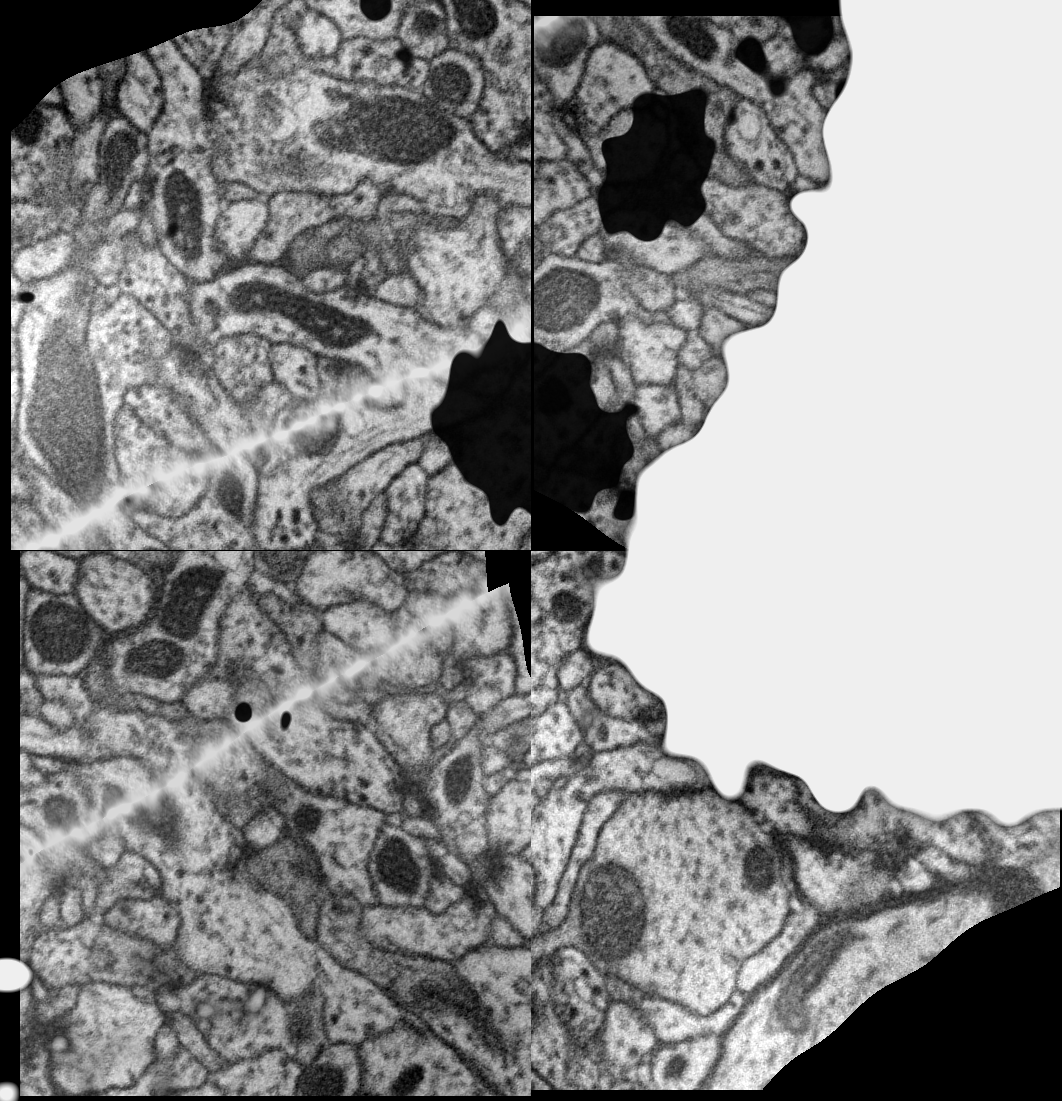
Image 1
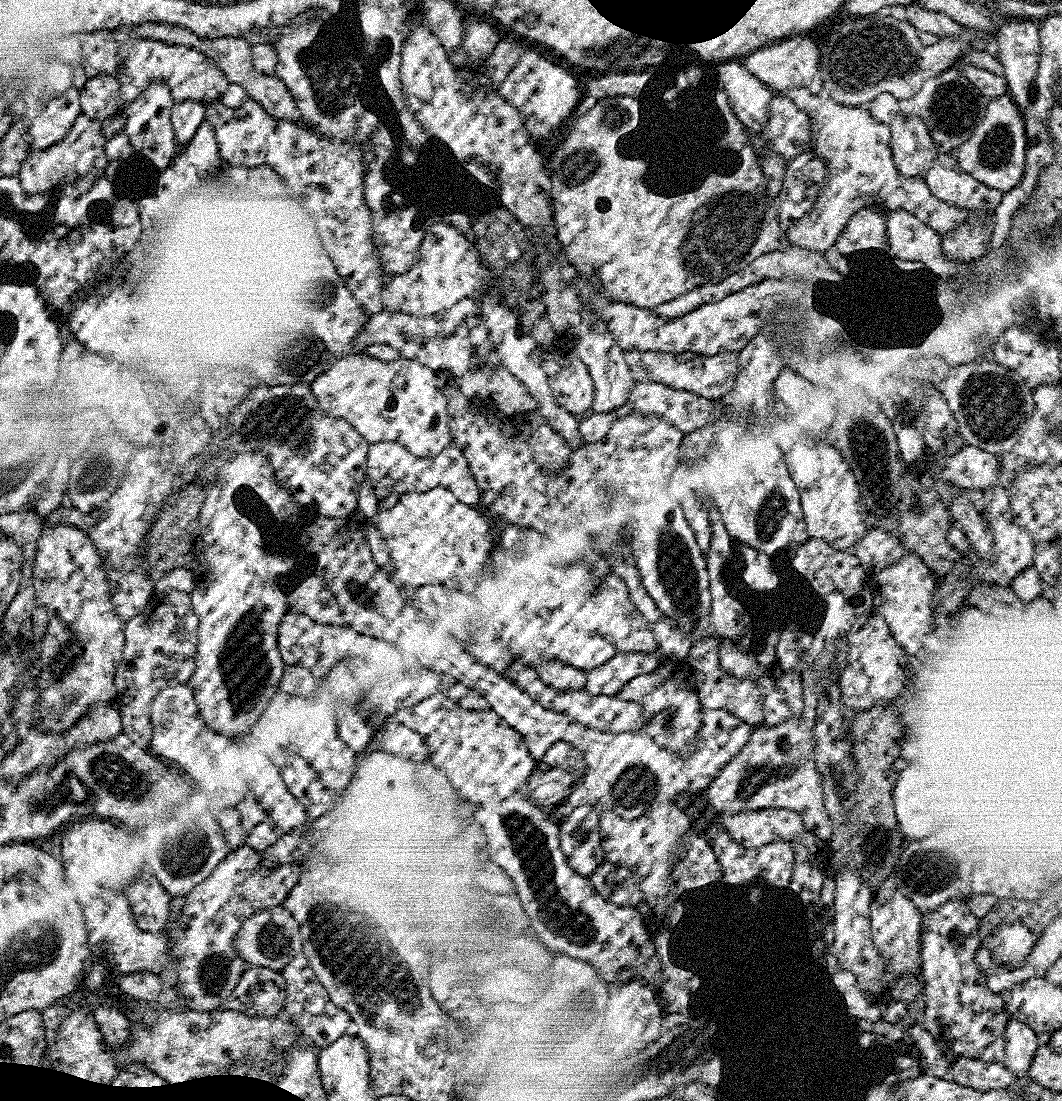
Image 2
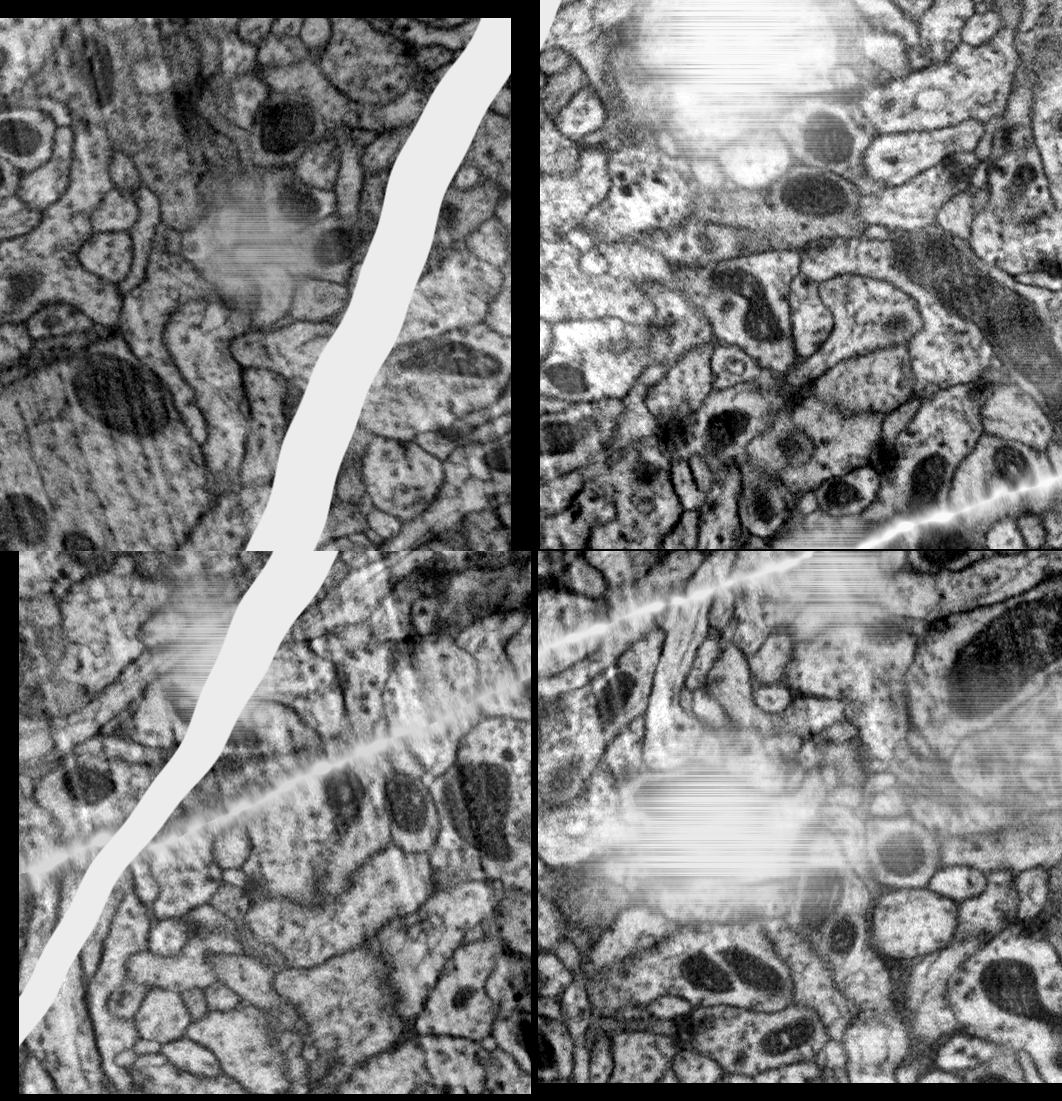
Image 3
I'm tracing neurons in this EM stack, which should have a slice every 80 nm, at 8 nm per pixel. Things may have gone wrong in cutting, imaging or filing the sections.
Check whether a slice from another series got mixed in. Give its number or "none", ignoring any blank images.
none

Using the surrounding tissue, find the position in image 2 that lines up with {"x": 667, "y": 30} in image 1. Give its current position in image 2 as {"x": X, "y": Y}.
{"x": 853, "y": 808}

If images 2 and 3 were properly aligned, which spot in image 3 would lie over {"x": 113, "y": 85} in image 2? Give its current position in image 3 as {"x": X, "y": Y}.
{"x": 152, "y": 1009}

